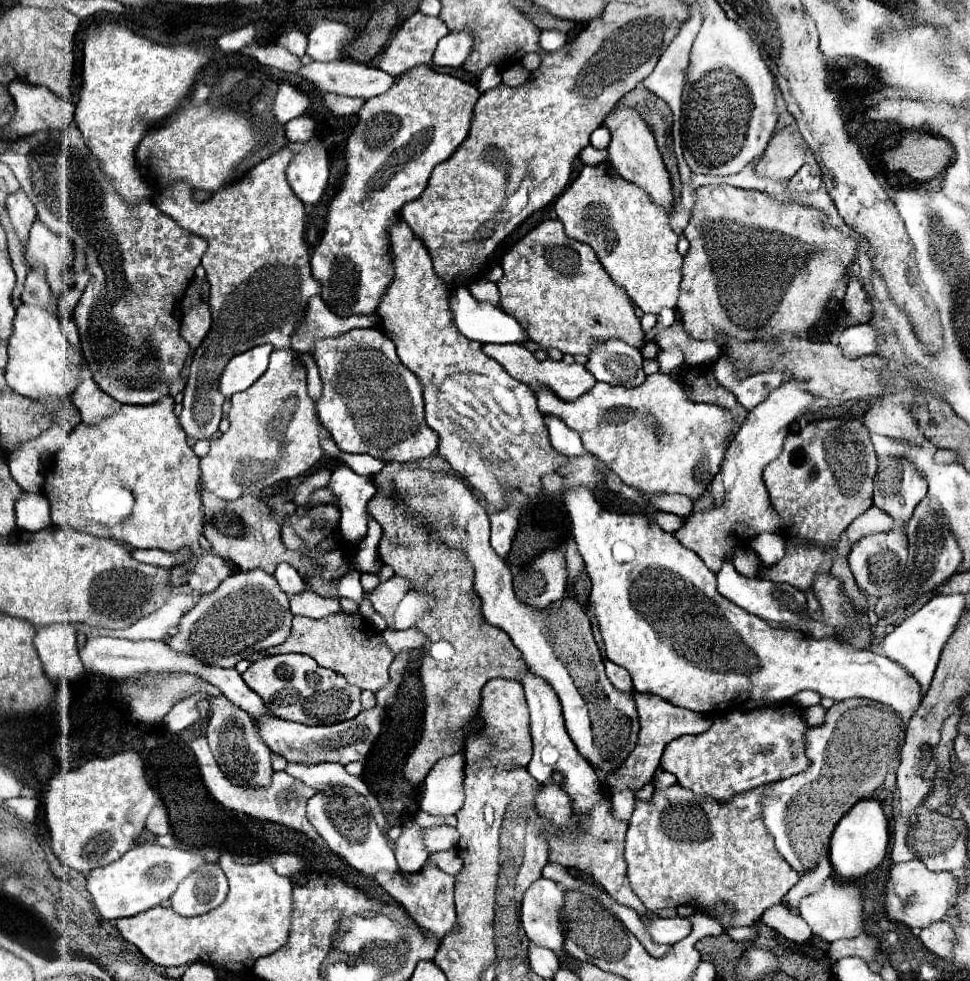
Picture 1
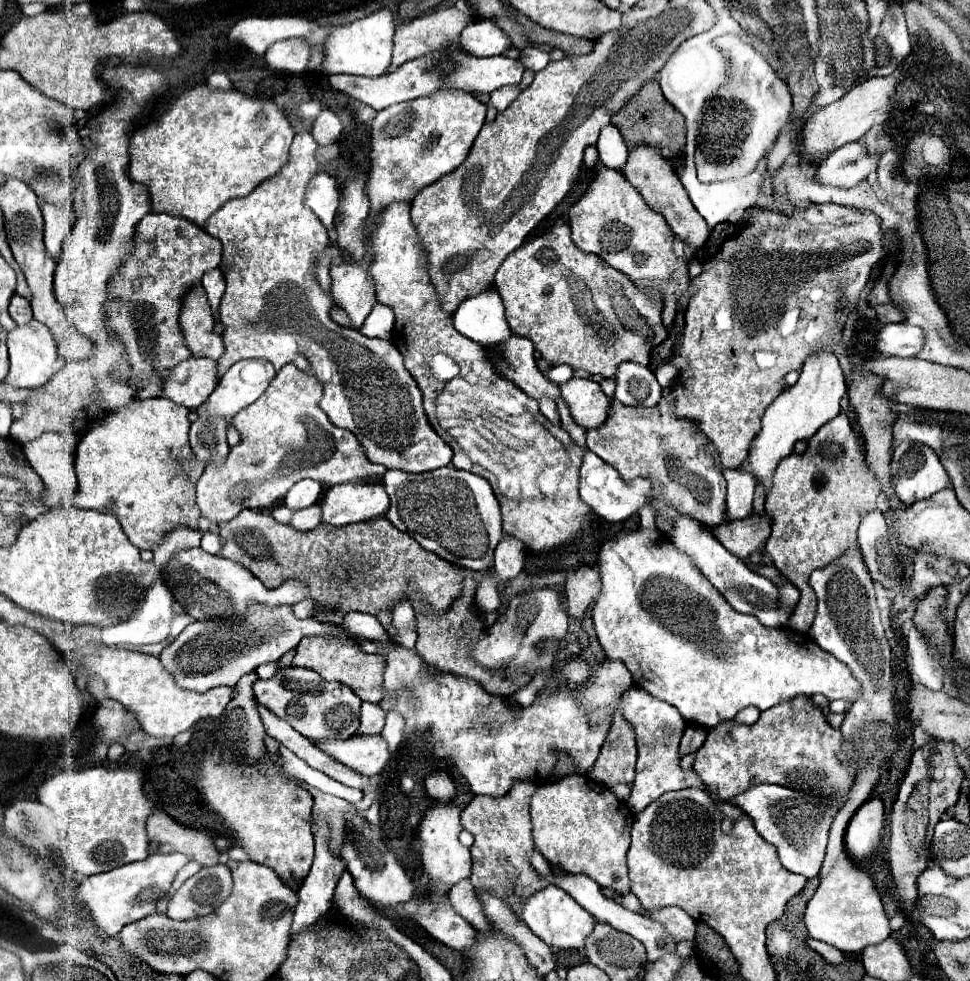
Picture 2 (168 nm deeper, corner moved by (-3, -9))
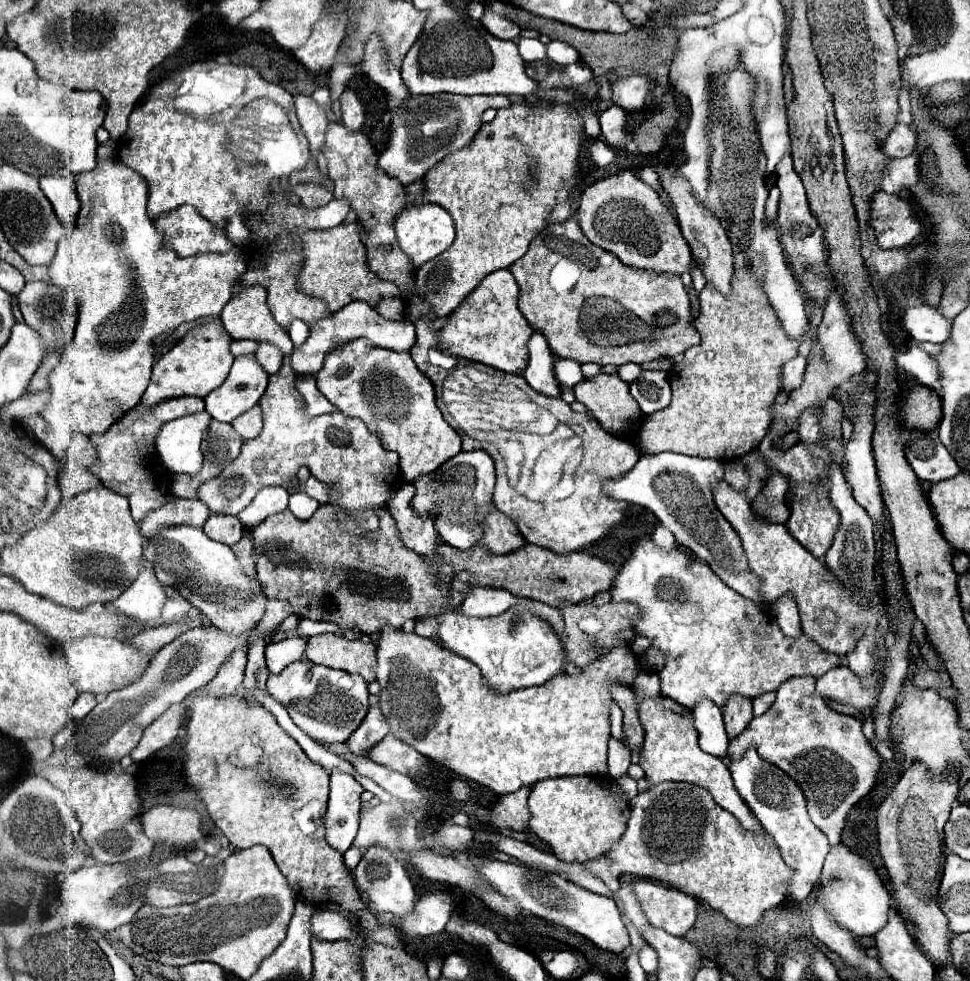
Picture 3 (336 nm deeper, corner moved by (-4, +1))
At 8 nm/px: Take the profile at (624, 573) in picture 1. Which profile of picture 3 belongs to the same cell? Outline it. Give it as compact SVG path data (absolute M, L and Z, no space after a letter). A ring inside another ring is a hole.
M644 536L644 538L636 540L632 544L632 554L622 564L622 568L618 570L618 576L614 578L614 584L610 586L610 598L612 598L612 602L632 602L632 604L636 604L640 608L638 618L632 622L634 632L638 636L648 638L652 642L652 648L658 648L658 650L662 650L666 654L666 664L658 670L658 676L660 676L660 694L676 700L678 704L682 704L686 708L694 708L694 704L698 704L698 700L702 700L702 698L710 698L720 708L722 704L726 704L726 696L732 696L732 692L738 692L738 696L750 696L750 700L754 700L756 696L762 696L766 692L774 692L782 682L786 682L786 680L790 680L794 676L814 676L816 678L816 676L822 676L822 672L826 672L826 668L834 668L834 664L842 664L840 656L830 656L830 652L822 652L814 644L814 640L806 638L806 634L800 634L798 638L786 636L778 628L774 616L764 614L754 602L750 602L750 600L742 598L740 594L736 594L734 590L730 590L702 560L692 560L678 544L670 552L666 552L660 546L656 546L656 542L652 540L652 536Z

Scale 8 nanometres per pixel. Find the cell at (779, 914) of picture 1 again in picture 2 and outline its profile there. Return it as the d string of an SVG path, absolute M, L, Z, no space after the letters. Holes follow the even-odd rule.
M809 938L807 944L809 944L815 952L819 952L829 964L845 964L845 962L847 962L845 954L843 954L841 950L837 950L835 946L831 946L831 944L825 944L825 942L819 942L819 940L813 940L813 938Z

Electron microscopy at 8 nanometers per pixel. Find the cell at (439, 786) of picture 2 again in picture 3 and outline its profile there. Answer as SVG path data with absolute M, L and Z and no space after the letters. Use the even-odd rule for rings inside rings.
M462 778L452 780L452 782L448 784L448 790L450 790L450 794L452 794L452 798L454 798L456 802L464 802L464 800L468 798L468 794L470 794L470 786L468 786L468 782L462 780Z

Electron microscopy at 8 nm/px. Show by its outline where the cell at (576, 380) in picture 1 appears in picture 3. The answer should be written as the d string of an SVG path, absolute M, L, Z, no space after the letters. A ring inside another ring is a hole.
M598 374L578 382L576 400L582 402L588 416L610 434L620 434L642 414L636 400L630 396L628 382L622 382L616 374Z

